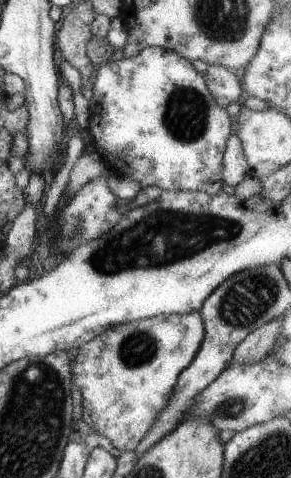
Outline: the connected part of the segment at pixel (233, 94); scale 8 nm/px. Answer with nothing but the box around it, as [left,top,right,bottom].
[203,65,245,109]

